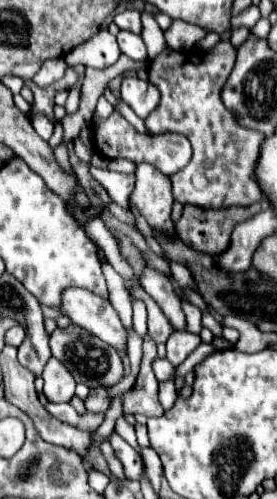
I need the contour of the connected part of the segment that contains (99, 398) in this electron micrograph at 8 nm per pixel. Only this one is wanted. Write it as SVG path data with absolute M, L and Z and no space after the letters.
M94 387L94 393L90 393L86 399L84 399L84 405L86 405L86 411L90 413L104 413L108 409L108 397L106 397L106 391L104 387Z

